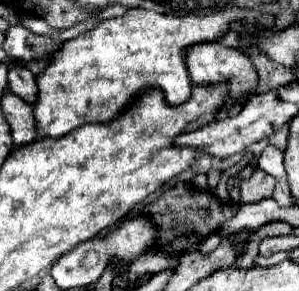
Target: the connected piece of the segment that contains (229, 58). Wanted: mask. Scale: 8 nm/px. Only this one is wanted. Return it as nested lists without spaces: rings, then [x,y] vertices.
[[[201,42],[201,44],[193,44],[191,48],[187,48],[185,52],[185,64],[189,70],[189,76],[193,80],[193,84],[209,84],[215,86],[219,82],[229,82],[229,96],[237,98],[237,96],[247,96],[253,88],[257,88],[257,72],[253,68],[253,64],[249,62],[249,58],[239,52],[237,48],[227,48],[221,46],[219,42]]]

